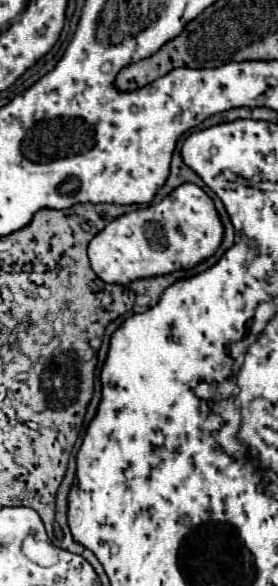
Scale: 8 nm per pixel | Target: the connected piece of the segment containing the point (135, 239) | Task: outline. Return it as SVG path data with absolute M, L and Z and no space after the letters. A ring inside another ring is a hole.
M192 183L176 187L160 203L126 213L100 231L88 247L88 257L94 273L112 285L128 285L138 279L168 275L174 271L192 269L210 259L220 247L224 225L214 207L214 201Z

